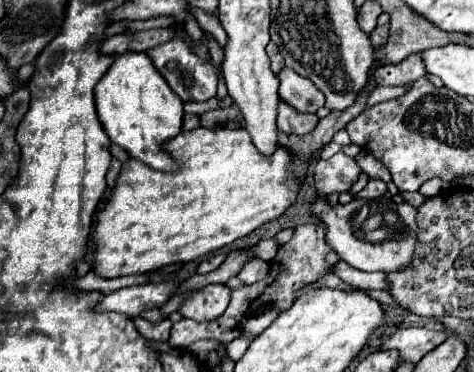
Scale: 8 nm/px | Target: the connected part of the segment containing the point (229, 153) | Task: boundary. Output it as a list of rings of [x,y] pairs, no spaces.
[[[197,127],[193,131],[183,131],[177,137],[163,143],[163,149],[179,165],[177,173],[163,173],[149,169],[149,165],[139,159],[127,159],[121,167],[117,183],[97,215],[93,229],[95,257],[93,273],[103,279],[149,273],[171,263],[187,263],[195,257],[207,255],[223,245],[245,237],[253,229],[277,219],[297,197],[301,183],[289,175],[289,151],[277,147],[273,157],[263,157],[251,143],[247,131],[241,129],[205,129]]]

